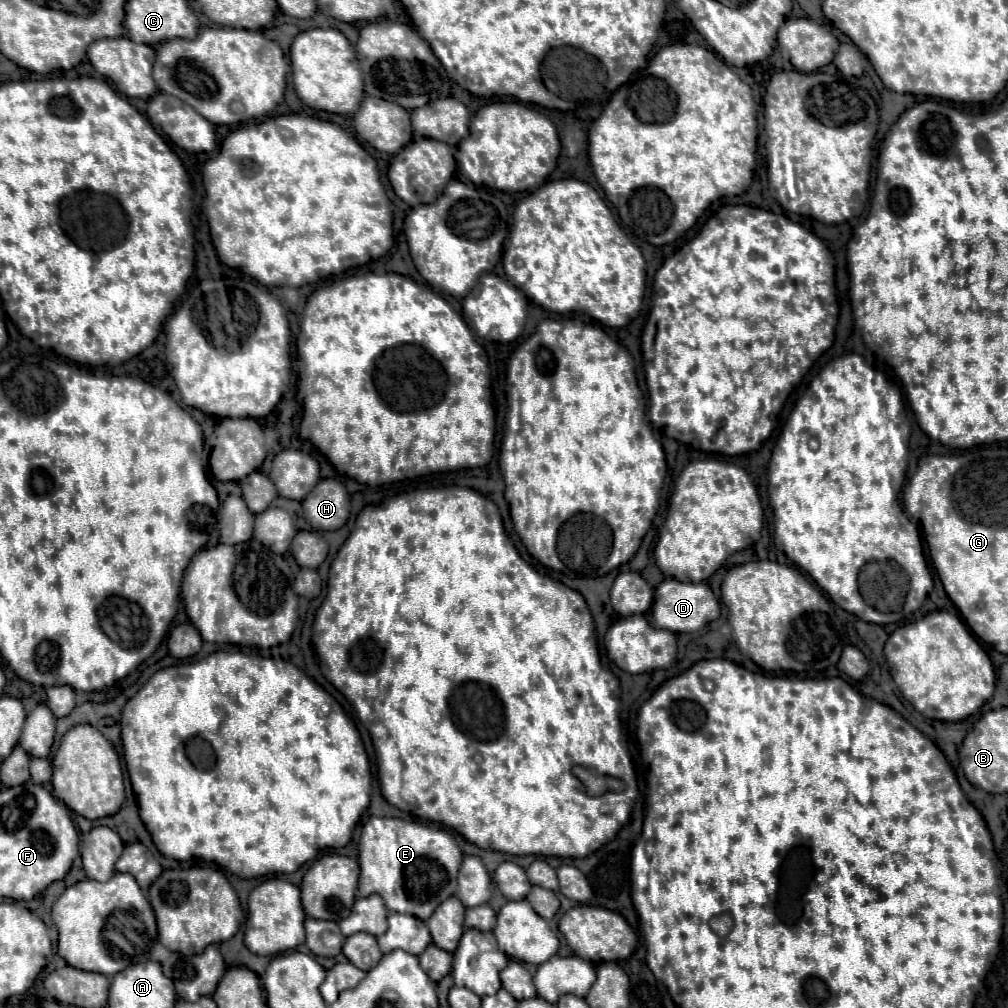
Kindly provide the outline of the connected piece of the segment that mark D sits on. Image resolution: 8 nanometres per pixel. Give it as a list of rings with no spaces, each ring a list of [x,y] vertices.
[[[675,578],[663,580],[655,588],[655,602],[646,613],[646,619],[655,628],[665,628],[671,632],[697,632],[703,628],[707,622],[719,618],[719,602],[713,596],[711,588],[705,582],[691,584],[691,582],[679,582]]]

